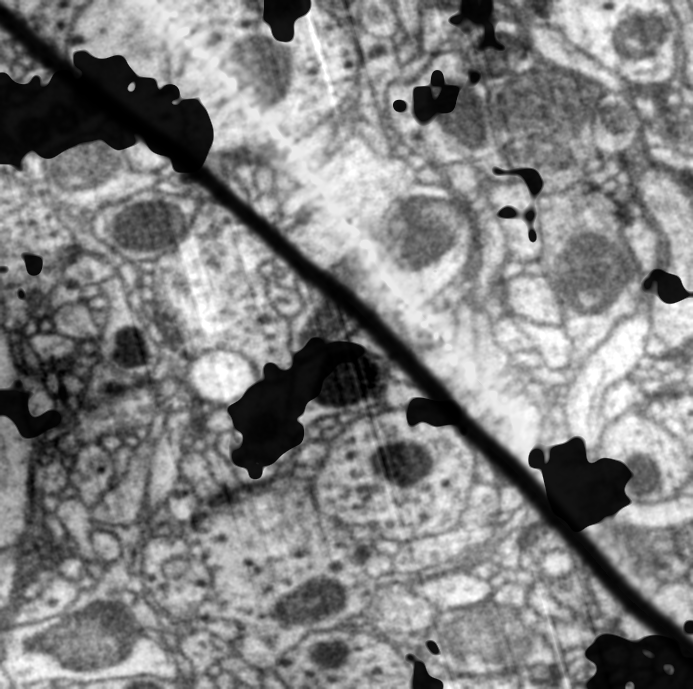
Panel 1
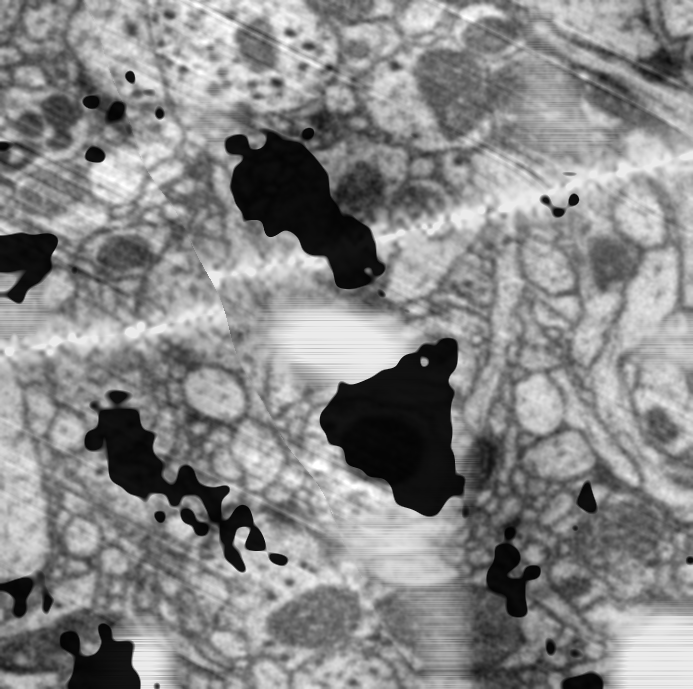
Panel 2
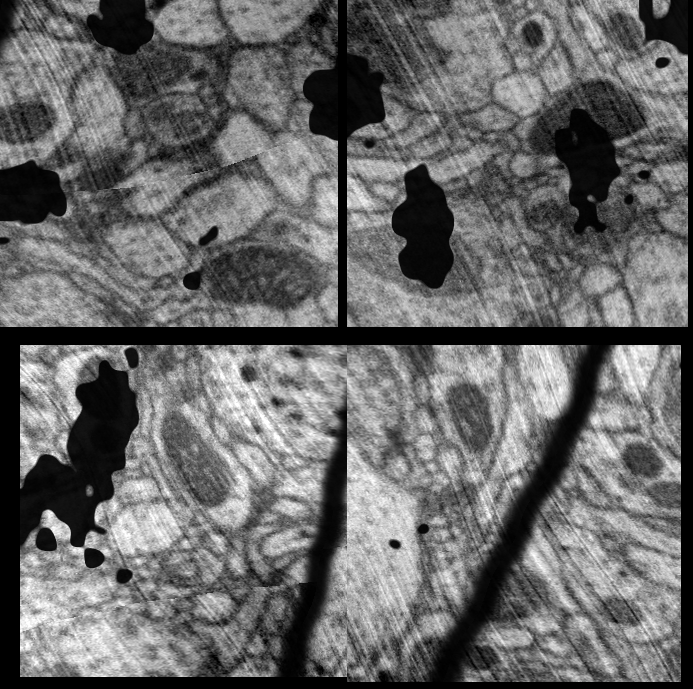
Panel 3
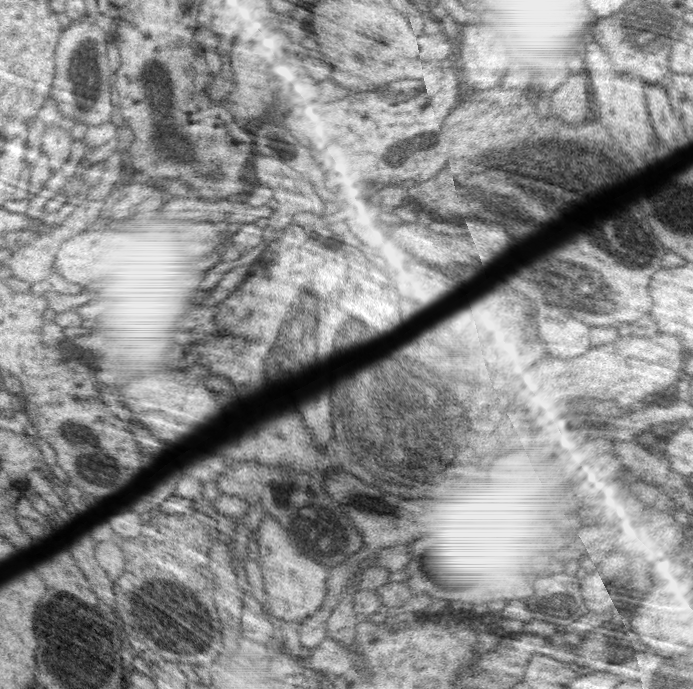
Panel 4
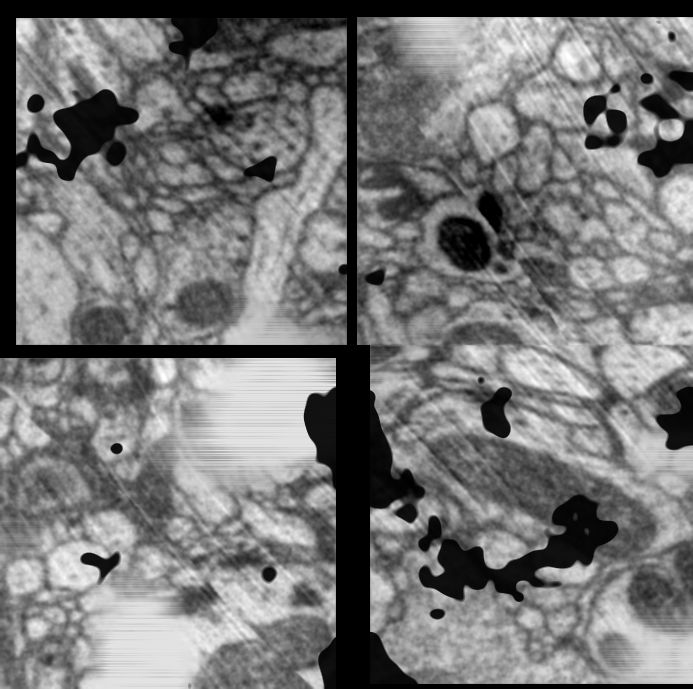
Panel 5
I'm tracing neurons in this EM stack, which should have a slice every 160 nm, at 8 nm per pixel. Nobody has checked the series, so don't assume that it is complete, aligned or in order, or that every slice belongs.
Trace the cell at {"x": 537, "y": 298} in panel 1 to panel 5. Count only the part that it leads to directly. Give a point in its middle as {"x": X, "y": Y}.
{"x": 504, "y": 556}

